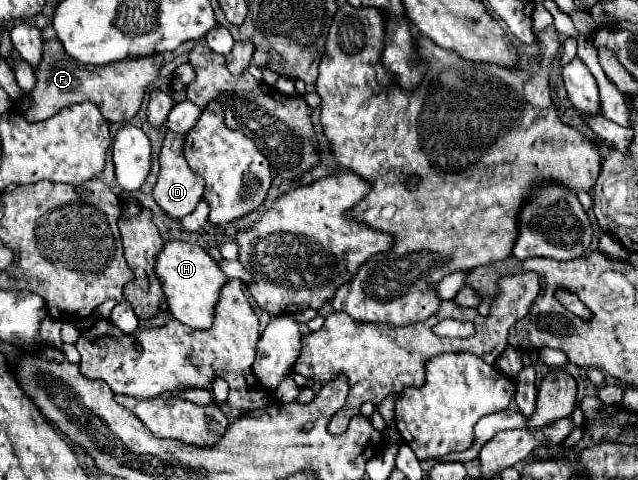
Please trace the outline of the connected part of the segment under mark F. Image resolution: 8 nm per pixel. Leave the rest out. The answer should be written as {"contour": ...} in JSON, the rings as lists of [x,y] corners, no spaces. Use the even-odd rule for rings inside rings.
{"contour":[[[58,38],[44,42],[44,58],[40,68],[34,72],[38,82],[32,94],[24,94],[18,104],[18,112],[26,116],[30,122],[40,122],[54,116],[58,110],[78,104],[78,102],[94,102],[98,108],[104,108],[104,118],[108,122],[126,122],[140,110],[144,102],[144,94],[154,80],[158,80],[160,66],[164,62],[162,54],[152,54],[144,58],[120,60],[106,66],[84,66],[70,58],[64,52],[64,46]]]}

